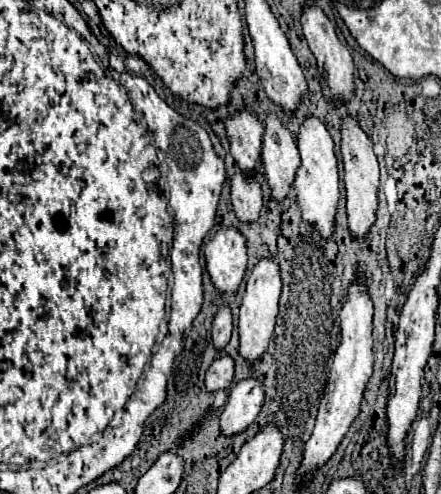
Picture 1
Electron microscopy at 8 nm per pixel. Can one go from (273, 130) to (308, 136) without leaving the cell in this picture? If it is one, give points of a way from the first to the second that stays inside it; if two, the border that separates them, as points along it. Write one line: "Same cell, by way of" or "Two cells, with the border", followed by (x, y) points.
Two cells, with the border (293, 194), (292, 187), (296, 179), (296, 172), (299, 170), (301, 164), (301, 158), (297, 147), (296, 138)

